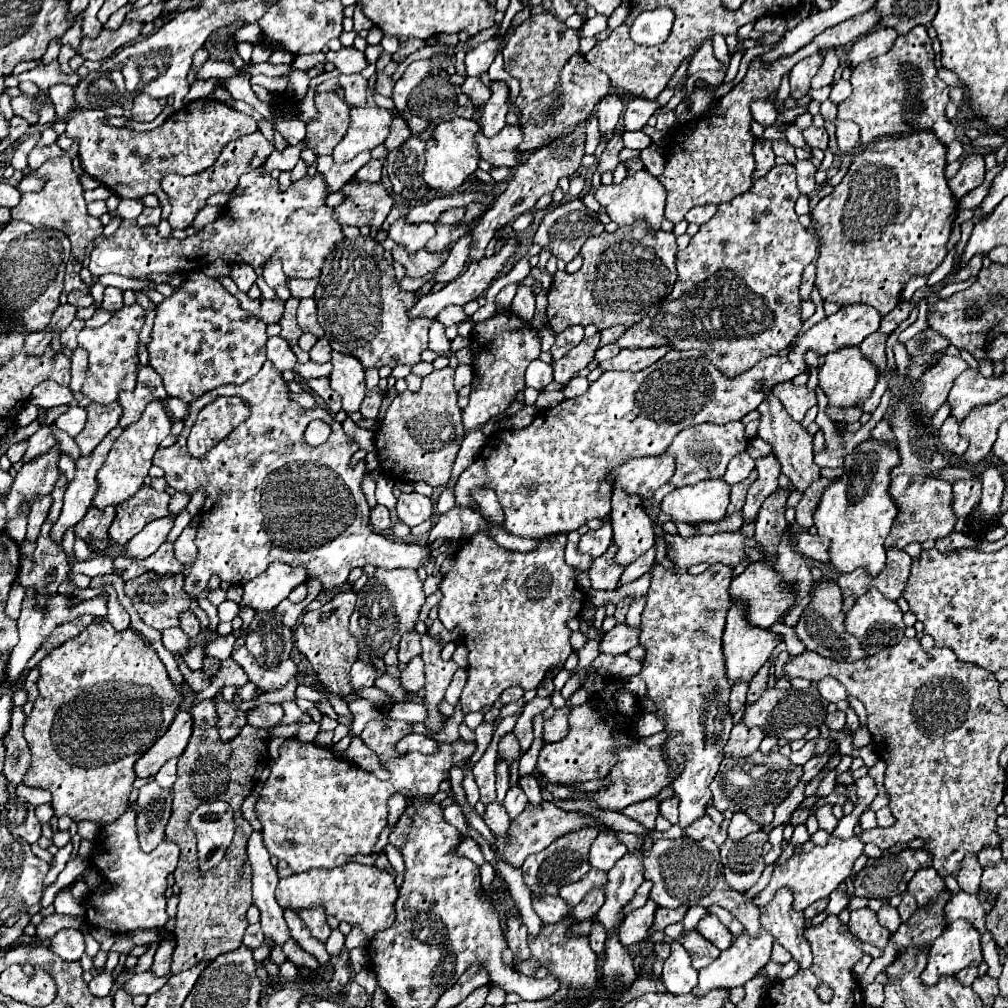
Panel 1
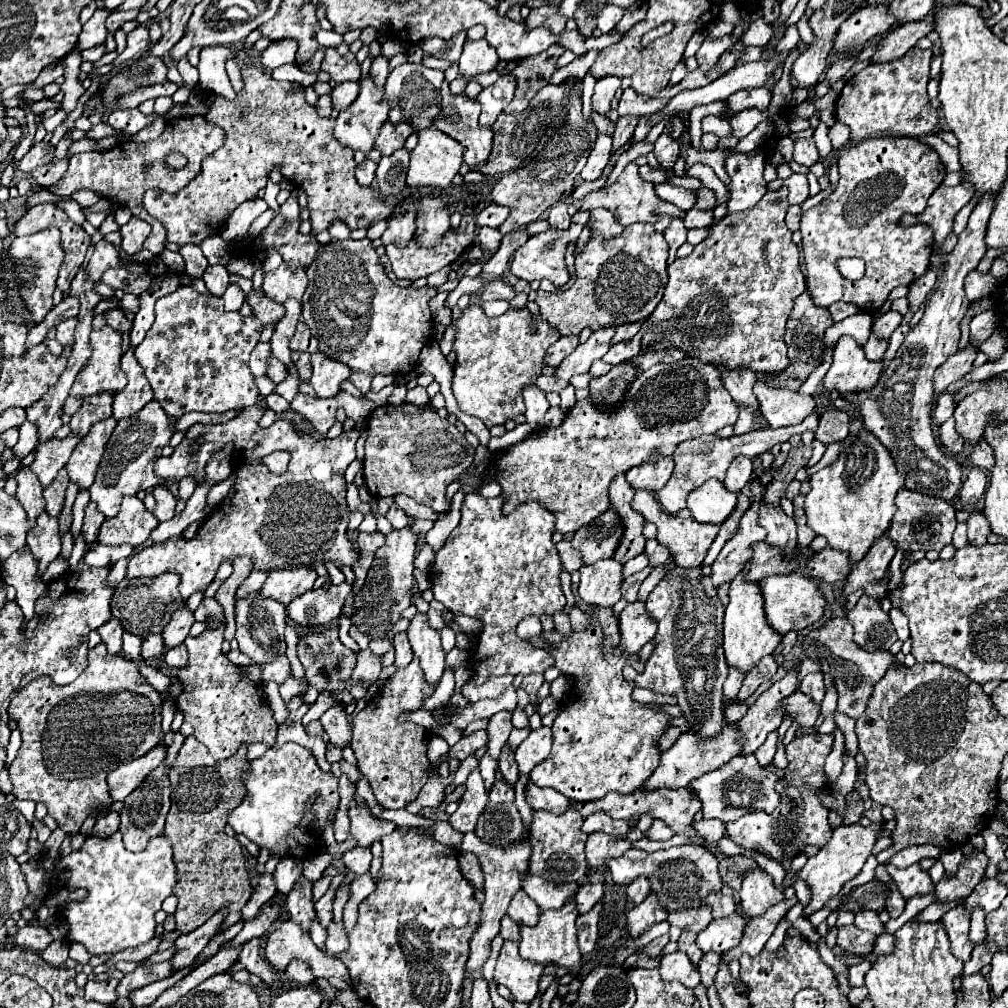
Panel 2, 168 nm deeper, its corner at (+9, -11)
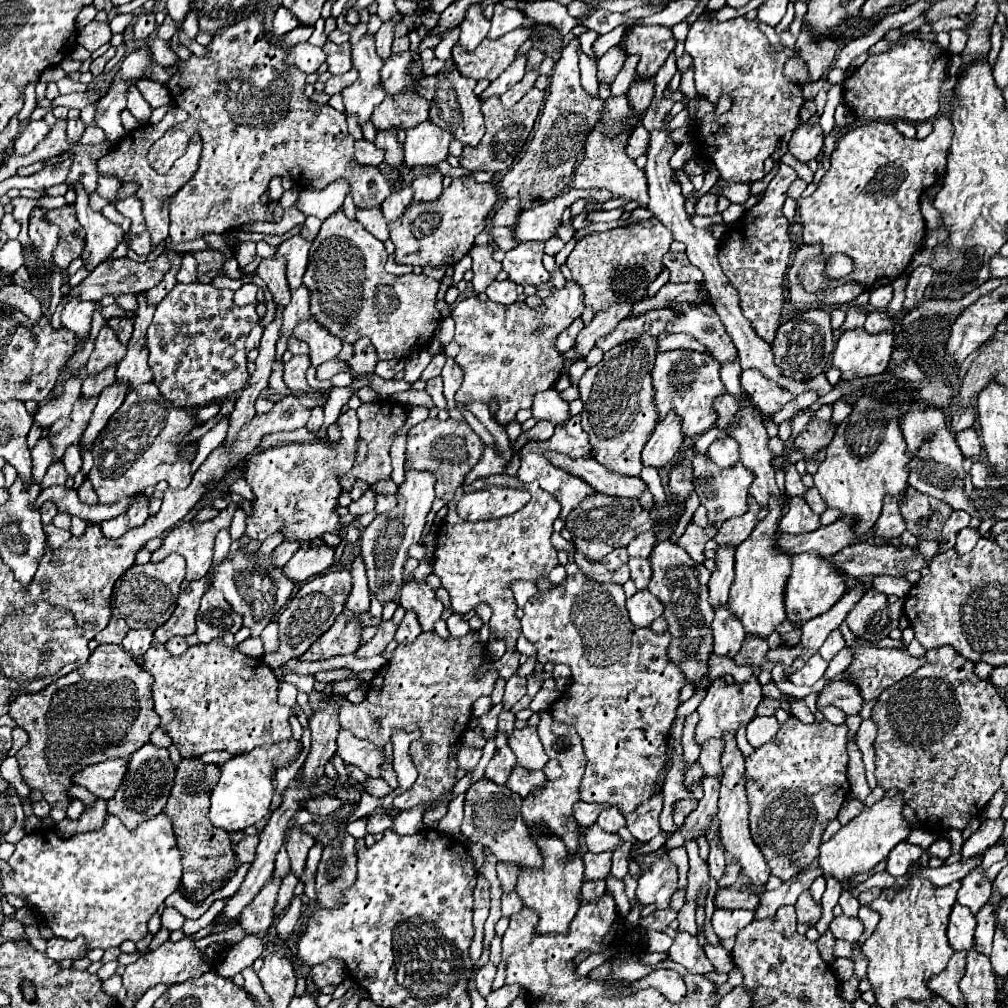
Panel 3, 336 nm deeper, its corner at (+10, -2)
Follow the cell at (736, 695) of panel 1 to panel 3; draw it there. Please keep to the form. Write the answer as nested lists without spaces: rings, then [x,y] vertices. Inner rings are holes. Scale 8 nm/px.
[[[717,606],[711,628],[715,636],[713,652],[725,658],[735,658],[741,648],[741,642],[745,640],[745,630],[741,628],[741,622],[725,606]]]

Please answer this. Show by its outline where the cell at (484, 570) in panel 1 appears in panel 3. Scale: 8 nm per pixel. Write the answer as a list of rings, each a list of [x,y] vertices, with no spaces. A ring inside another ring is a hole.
[[[493,474],[473,482],[467,490],[481,490],[483,486],[509,486],[517,490],[527,490],[531,500],[515,514],[503,516],[499,520],[485,522],[467,522],[457,514],[457,498],[449,502],[449,514],[441,524],[435,546],[435,564],[433,574],[439,576],[441,586],[451,596],[451,606],[455,614],[467,614],[477,604],[485,602],[491,606],[493,616],[489,620],[489,628],[497,640],[507,642],[507,650],[515,650],[519,638],[519,620],[515,616],[517,604],[511,592],[511,582],[515,580],[531,580],[537,582],[541,576],[547,576],[559,562],[557,552],[551,546],[553,522],[559,516],[559,502],[545,492],[537,482],[521,484],[513,476]]]

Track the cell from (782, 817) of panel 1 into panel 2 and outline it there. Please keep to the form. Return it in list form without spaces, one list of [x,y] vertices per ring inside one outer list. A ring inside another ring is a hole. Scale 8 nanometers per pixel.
[[[744,855],[724,857],[724,859],[720,861],[720,877],[722,877],[722,883],[728,885],[728,887],[732,887],[734,891],[738,891],[744,873],[746,873],[748,869],[752,869],[752,865],[756,865],[756,861],[744,857]]]

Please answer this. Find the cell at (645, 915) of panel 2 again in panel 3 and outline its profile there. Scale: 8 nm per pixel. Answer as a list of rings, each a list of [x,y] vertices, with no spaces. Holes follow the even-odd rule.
[[[663,854],[649,872],[645,872],[637,882],[637,900],[647,906],[665,906],[669,908],[671,896],[677,890],[677,866],[669,862]]]

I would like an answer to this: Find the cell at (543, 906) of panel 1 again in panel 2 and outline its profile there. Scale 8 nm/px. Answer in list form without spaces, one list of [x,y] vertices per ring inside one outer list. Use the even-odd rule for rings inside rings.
[[[520,889],[516,895],[514,895],[514,901],[510,901],[510,909],[508,909],[508,915],[518,923],[518,925],[536,925],[538,923],[538,905]]]

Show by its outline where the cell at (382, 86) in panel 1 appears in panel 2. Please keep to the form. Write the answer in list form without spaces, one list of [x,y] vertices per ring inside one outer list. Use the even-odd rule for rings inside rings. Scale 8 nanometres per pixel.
[[[378,55],[374,61],[372,61],[372,67],[370,67],[370,75],[374,77],[374,83],[378,87],[382,87],[386,83],[386,77],[388,77],[390,69],[388,69],[388,59],[384,55]]]

